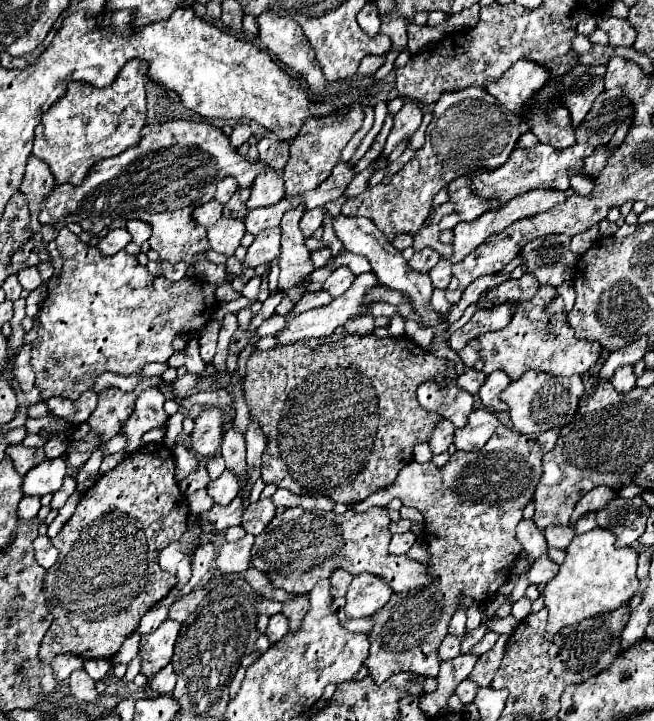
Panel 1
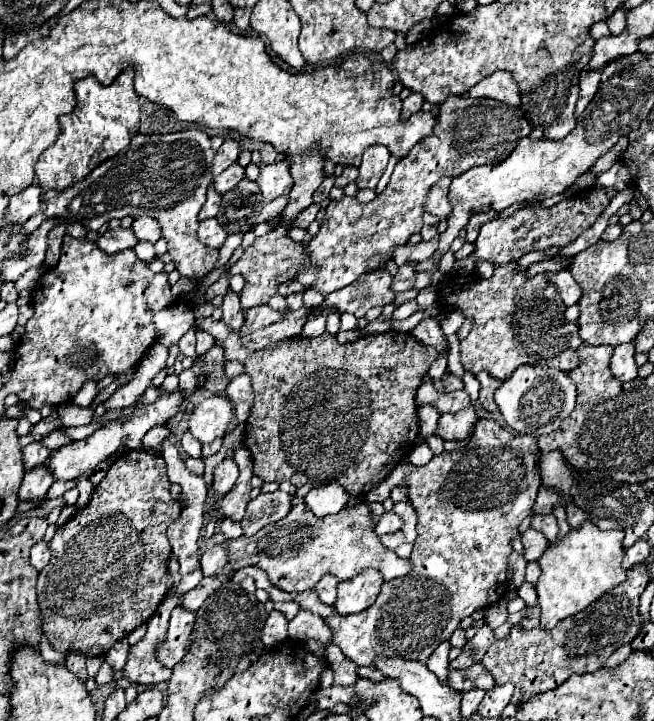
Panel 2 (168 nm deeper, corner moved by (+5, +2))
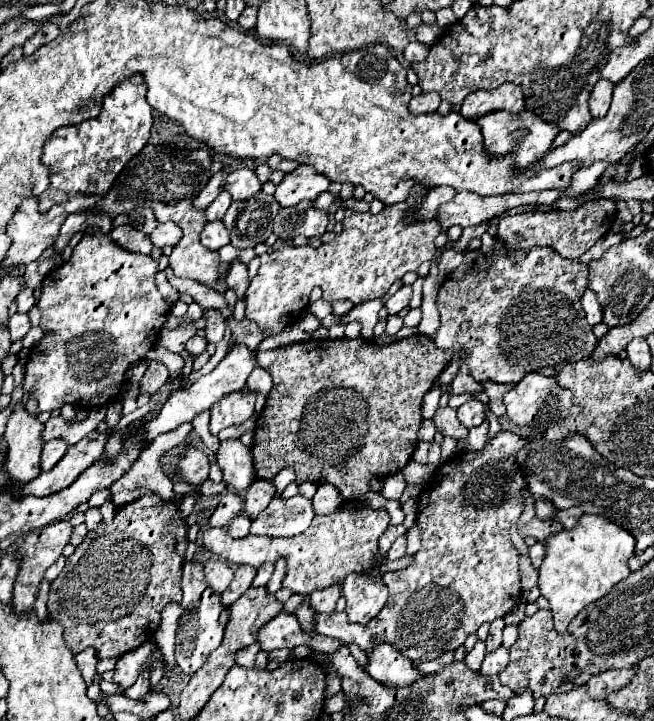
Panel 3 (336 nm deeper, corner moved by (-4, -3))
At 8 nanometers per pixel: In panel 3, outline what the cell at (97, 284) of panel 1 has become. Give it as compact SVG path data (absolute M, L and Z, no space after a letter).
M85 233L83 239L79 241L79 245L73 249L71 259L65 261L61 267L57 267L53 273L49 273L43 279L43 293L41 293L41 299L39 299L37 307L41 311L39 327L45 331L45 337L41 339L39 345L35 345L31 349L31 355L29 355L29 361L27 361L27 371L25 371L25 391L31 393L31 397L39 401L37 411L55 411L63 403L73 403L73 405L83 407L83 409L95 409L95 407L109 405L113 399L117 399L121 395L123 381L125 381L125 371L133 363L141 361L143 355L157 343L157 335L159 335L159 331L161 331L161 327L165 323L165 317L169 313L169 305L161 297L161 293L159 293L159 289L155 285L155 275L157 275L157 261L153 261L149 255L139 255L139 253L125 251L105 233Z

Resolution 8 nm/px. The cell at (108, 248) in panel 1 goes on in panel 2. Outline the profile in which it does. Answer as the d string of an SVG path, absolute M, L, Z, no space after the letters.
M116 228L116 230L108 230L106 234L102 234L98 238L98 248L106 254L114 254L114 252L120 252L120 250L126 250L126 248L134 248L136 246L136 236L134 232L128 228Z

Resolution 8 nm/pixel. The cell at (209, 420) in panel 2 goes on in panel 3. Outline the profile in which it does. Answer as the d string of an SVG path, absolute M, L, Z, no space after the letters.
M237 391L237 393L225 395L223 399L219 399L219 403L211 407L211 423L209 423L211 433L217 435L225 427L247 421L255 411L255 399L257 395L251 391L249 393Z

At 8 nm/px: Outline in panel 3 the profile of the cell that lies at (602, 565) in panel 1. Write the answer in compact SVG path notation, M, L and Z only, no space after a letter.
M581 515L573 529L559 531L545 539L545 559L539 567L541 595L549 599L553 623L563 633L569 621L587 605L601 599L613 585L627 579L631 569L627 565L635 551L635 537L623 527L603 519L601 515Z

